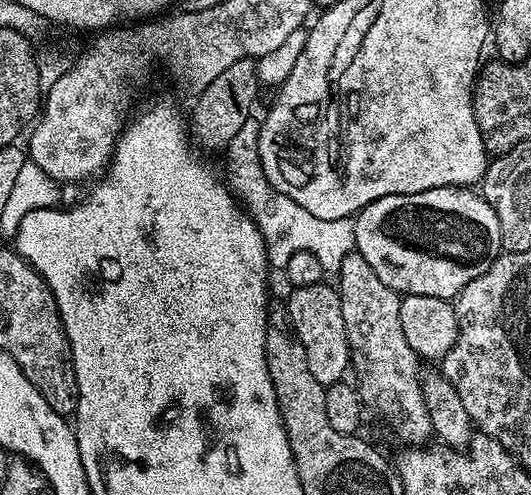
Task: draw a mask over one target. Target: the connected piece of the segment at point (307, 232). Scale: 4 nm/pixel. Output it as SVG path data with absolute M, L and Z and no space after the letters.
M255 115L248 116L246 122L242 122L238 134L234 134L234 138L228 144L226 149L226 155L228 155L226 183L232 189L232 195L243 205L248 215L252 217L252 221L258 226L258 230L266 242L269 265L273 269L282 270L286 266L286 262L290 262L290 258L294 258L294 254L309 252L318 258L318 262L322 262L325 273L339 273L342 260L356 247L355 223L349 218L334 218L333 220L318 218L315 214L310 214L310 210L306 210L306 206L298 206L298 202L294 202L294 198L286 198L286 194L282 194L278 190L274 190L274 186L270 186L270 182L262 170L262 162L258 158L258 134L260 133L261 121L256 119Z

